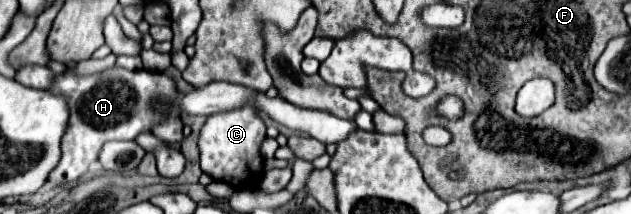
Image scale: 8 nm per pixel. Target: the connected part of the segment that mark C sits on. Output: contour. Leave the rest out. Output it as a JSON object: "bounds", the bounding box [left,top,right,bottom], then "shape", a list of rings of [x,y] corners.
{"bounds":[200,108,266,190],"shape":[[[240,108],[224,114],[208,116],[200,132],[200,166],[202,172],[212,180],[230,184],[232,188],[252,188],[258,190],[264,176],[264,158],[260,154],[260,144],[266,138],[266,126],[254,108]]]}

